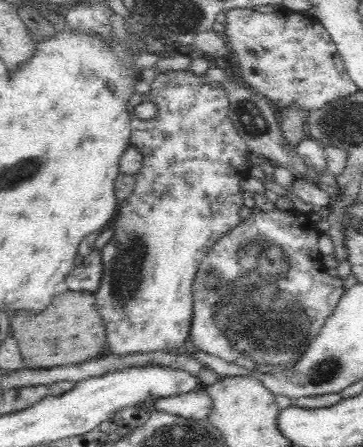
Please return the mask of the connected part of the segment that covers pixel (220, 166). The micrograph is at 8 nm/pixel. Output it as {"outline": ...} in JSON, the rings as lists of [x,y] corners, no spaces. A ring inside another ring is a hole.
{"outline":[[[215,65],[211,66],[206,73],[195,75],[195,73],[187,70],[184,71],[165,71],[165,73],[156,74],[150,83],[151,91],[145,95],[137,92],[131,97],[128,109],[133,111],[133,107],[137,107],[143,101],[149,101],[157,107],[157,114],[149,121],[138,119],[135,115],[130,117],[131,141],[133,145],[143,156],[141,169],[134,174],[135,185],[134,191],[125,200],[121,200],[119,211],[115,214],[111,223],[114,235],[104,245],[101,252],[101,281],[99,287],[93,292],[96,297],[96,308],[102,320],[105,322],[106,329],[106,348],[105,352],[115,356],[126,356],[137,353],[174,353],[181,351],[187,339],[190,338],[190,325],[192,320],[192,283],[195,279],[195,273],[199,271],[199,265],[203,261],[203,257],[225,233],[229,233],[231,229],[237,227],[241,223],[242,218],[239,215],[240,209],[244,206],[243,194],[241,189],[241,179],[248,176],[249,167],[247,163],[247,154],[250,152],[246,142],[240,137],[237,129],[232,125],[229,118],[229,97],[225,92],[225,85],[228,76],[226,71],[219,69]]]}

